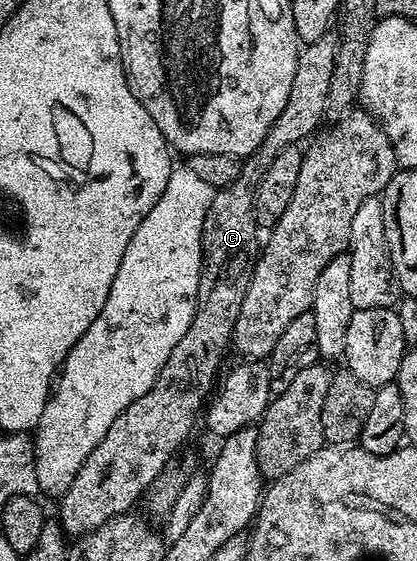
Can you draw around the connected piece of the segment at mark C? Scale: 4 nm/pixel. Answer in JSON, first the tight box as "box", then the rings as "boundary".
{"box":[57,32,338,535],"boundary":[[[334,32],[320,36],[320,40],[315,42],[305,43],[299,49],[296,76],[292,76],[292,92],[288,96],[288,104],[284,104],[284,112],[280,112],[253,154],[243,161],[240,176],[236,176],[230,186],[215,189],[212,204],[208,204],[208,216],[204,216],[202,271],[198,307],[192,324],[188,332],[180,336],[180,344],[172,348],[152,388],[112,420],[112,428],[108,428],[108,432],[104,432],[104,440],[92,448],[80,472],[76,472],[72,488],[62,495],[62,507],[57,517],[67,535],[90,534],[108,520],[133,511],[134,501],[145,495],[152,480],[156,480],[168,460],[175,458],[183,449],[181,446],[185,444],[186,437],[193,432],[194,421],[197,418],[199,421],[215,389],[218,365],[226,354],[226,346],[228,350],[231,345],[236,316],[240,316],[240,304],[244,304],[244,296],[258,262],[260,223],[254,215],[256,188],[280,152],[301,143],[301,138],[309,139],[323,125],[326,106],[331,105],[332,68],[336,68],[337,51],[338,36]]]}

